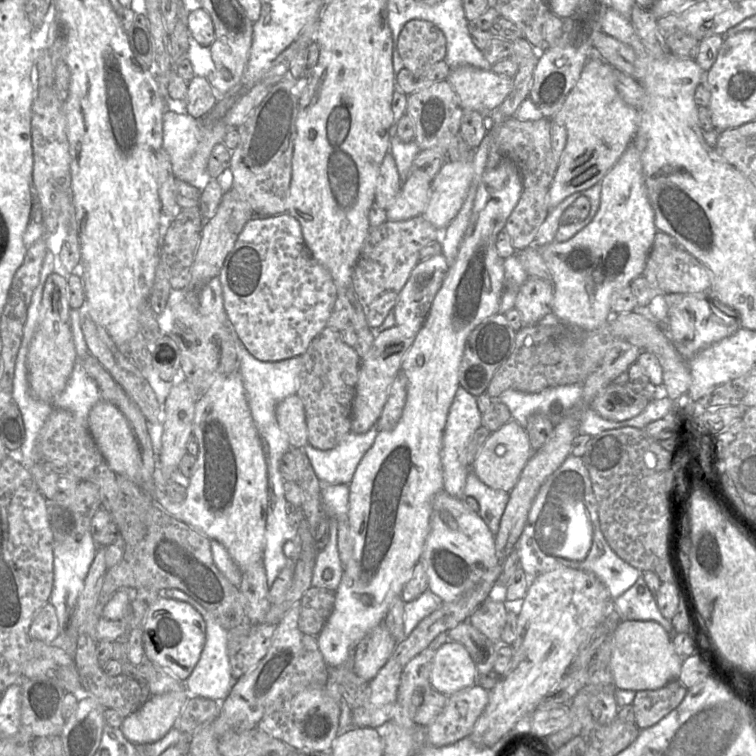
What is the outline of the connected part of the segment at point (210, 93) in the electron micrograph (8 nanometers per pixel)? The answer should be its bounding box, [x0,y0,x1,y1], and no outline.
[186,76,219,118]

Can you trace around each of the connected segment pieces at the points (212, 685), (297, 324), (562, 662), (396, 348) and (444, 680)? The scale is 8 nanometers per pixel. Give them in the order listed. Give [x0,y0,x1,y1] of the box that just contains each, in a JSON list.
[[160,588,236,701],[218,213,339,361],[469,566,612,746],[351,325,415,434],[429,640,476,696]]

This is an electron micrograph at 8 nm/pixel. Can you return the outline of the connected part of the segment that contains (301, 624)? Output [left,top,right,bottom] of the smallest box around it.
[298,587,335,636]

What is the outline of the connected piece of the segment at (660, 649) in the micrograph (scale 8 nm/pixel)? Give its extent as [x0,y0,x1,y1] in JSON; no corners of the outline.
[611,621,682,690]

